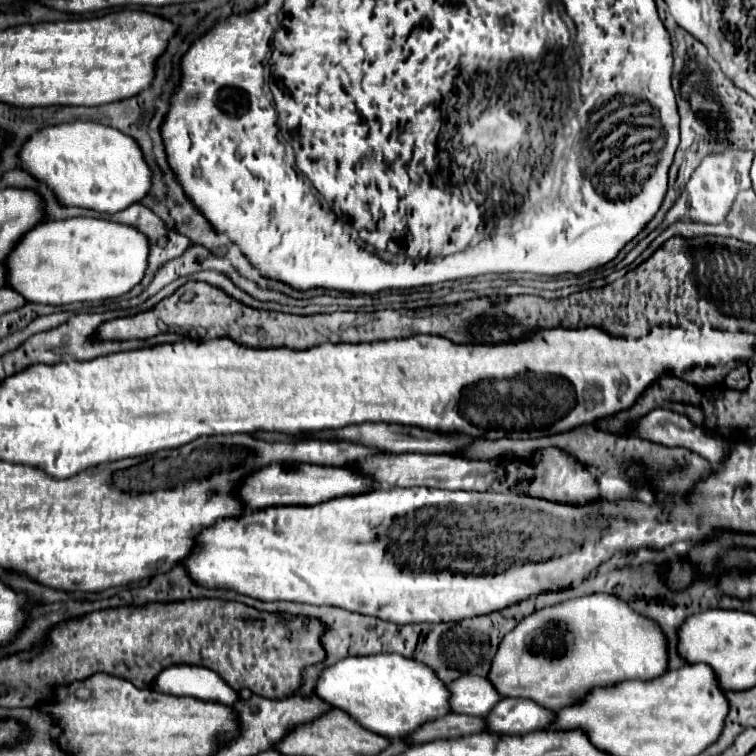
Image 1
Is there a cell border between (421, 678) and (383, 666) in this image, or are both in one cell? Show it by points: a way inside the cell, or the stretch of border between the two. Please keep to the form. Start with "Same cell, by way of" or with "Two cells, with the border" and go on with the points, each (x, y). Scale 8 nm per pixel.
Same cell, by way of (417, 674), (390, 681)

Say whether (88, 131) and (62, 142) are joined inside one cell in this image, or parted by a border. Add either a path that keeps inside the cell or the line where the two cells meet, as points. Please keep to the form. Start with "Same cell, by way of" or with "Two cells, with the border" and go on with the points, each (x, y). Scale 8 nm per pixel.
Same cell, by way of (75, 133)

